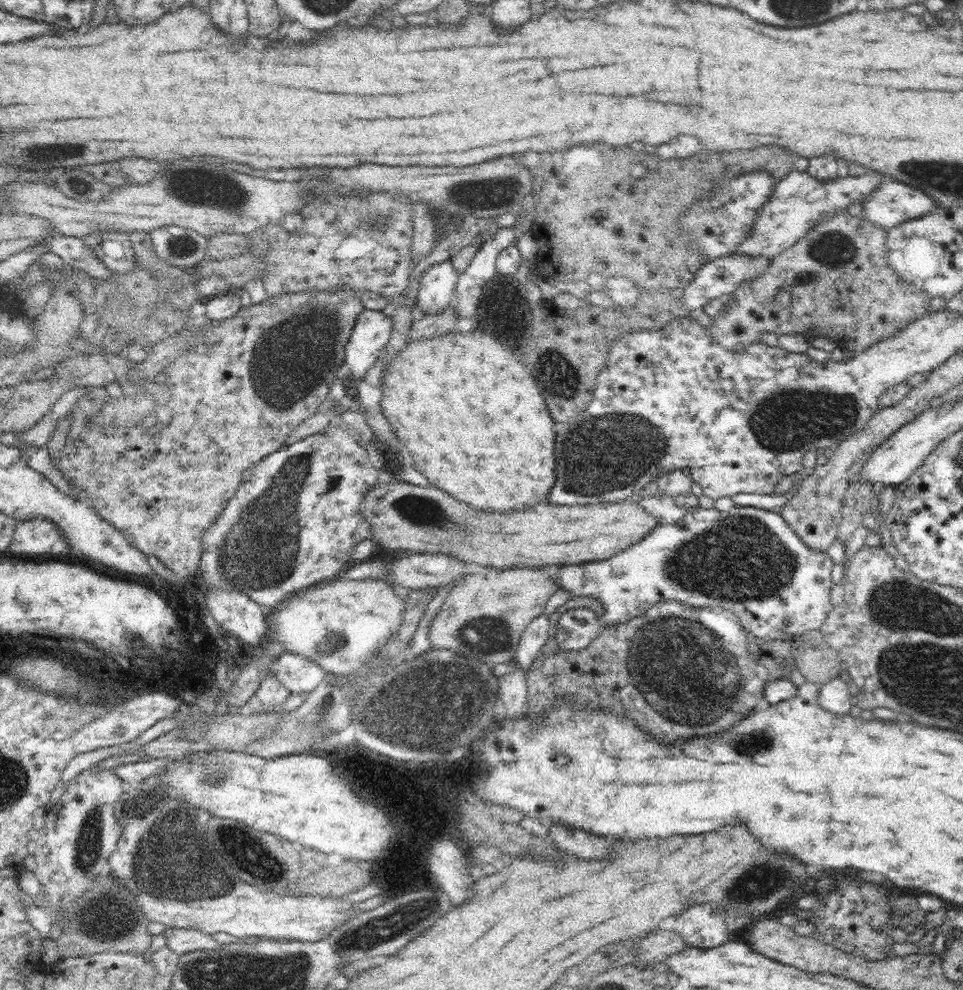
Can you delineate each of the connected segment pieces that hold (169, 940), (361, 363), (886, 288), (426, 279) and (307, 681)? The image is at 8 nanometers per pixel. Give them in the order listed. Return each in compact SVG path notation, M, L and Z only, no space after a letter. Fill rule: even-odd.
M170 927L162 931L165 936L166 946L182 955L194 950L218 950L222 944L218 943L211 934L200 931L200 929Z
M364 308L360 312L345 348L345 362L349 364L354 380L364 379L366 371L372 368L380 352L387 346L392 331L393 319L384 310Z
M846 209L832 218L824 218L800 242L772 258L769 272L740 286L732 295L732 305L727 306L724 302L720 314L712 319L710 326L714 342L736 351L758 342L763 332L773 332L778 336L800 333L809 340L824 335L833 338L838 347L852 349L857 354L904 330L907 324L930 309L931 296L912 282L903 280L890 266L886 255L886 232L887 229L870 222L864 215L851 216ZM782 288L789 289L791 294L787 306L776 301Z
M450 260L429 266L420 280L417 308L425 314L446 311L454 299L458 278Z
M282 652L272 662L270 671L290 690L304 690L312 694L326 676L326 672L316 661L292 652Z

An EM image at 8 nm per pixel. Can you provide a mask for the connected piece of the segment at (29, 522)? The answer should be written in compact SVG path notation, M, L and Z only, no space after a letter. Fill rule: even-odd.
M34 517L32 519L24 519L19 521L14 530L12 542L10 542L9 551L10 554L16 556L22 556L22 558L28 558L28 556L44 556L44 558L38 558L43 560L53 559L70 559L68 554L70 552L70 545L66 541L66 537L60 533L58 525L46 517Z

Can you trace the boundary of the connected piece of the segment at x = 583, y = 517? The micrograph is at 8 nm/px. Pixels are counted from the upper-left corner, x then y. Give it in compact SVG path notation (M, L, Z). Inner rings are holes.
M398 478L395 483L376 482L362 500L362 515L372 524L371 540L375 548L386 550L413 550L417 553L442 553L482 567L510 568L534 566L554 569L558 566L578 565L602 561L638 544L657 525L656 517L646 513L634 501L619 503L596 503L593 505L536 504L530 512L478 512L464 502L448 496L436 486L424 487L407 483Z

